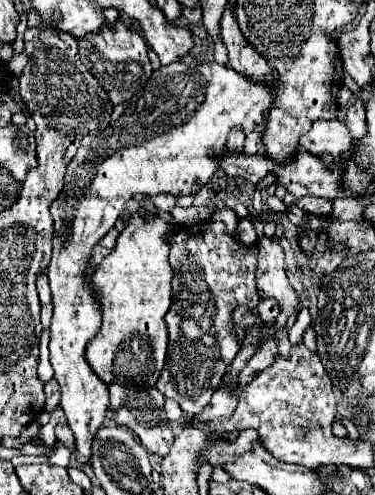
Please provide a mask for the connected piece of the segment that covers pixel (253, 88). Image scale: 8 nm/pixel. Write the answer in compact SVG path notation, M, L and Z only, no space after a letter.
M171 63L167 67L159 67L157 71L153 71L151 79L147 81L147 85L137 91L127 103L119 103L113 107L113 113L111 113L111 123L109 127L99 135L95 137L95 149L93 147L79 147L79 153L71 159L69 167L67 167L67 175L65 175L65 187L63 187L63 193L59 197L59 203L63 205L55 205L55 231L53 231L53 259L51 259L51 265L47 269L47 277L49 277L49 287L51 287L51 295L53 295L53 319L51 319L51 341L49 341L49 351L51 351L51 365L53 365L53 371L55 371L55 381L59 383L61 387L61 409L69 421L69 427L75 435L75 457L79 463L87 465L89 459L91 459L91 441L97 433L97 429L103 425L105 421L105 411L109 407L109 391L107 391L107 385L101 383L101 379L97 379L97 375L91 371L89 363L85 361L85 345L89 343L89 339L99 331L101 327L101 311L99 311L99 303L95 303L95 293L91 289L89 283L85 283L85 267L91 263L91 249L101 241L101 237L115 225L117 217L121 215L125 203L135 197L135 195L145 195L145 193L151 193L151 195L159 195L159 193L171 193L171 195L177 195L177 197L183 197L183 195L195 195L199 193L199 189L209 183L209 179L213 177L213 173L217 171L217 163L209 157L211 151L215 153L221 153L225 149L225 143L227 143L227 133L229 129L233 127L241 127L245 133L251 133L253 129L265 129L265 123L263 123L263 111L267 107L273 105L273 95L275 95L275 79L273 79L273 87L265 85L265 83L255 83L255 81L249 81L245 79L243 75L239 75L237 71L233 71L231 67L223 67L219 63L201 63L201 67L189 67L189 65L183 65L183 63Z

